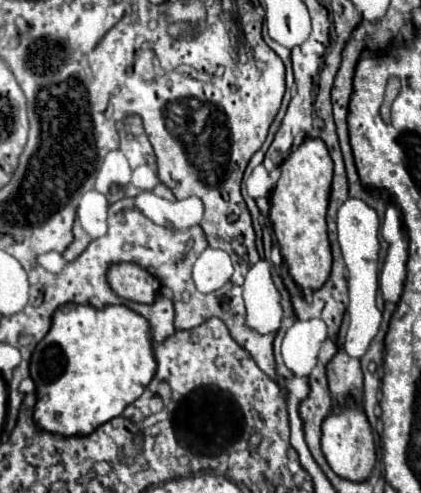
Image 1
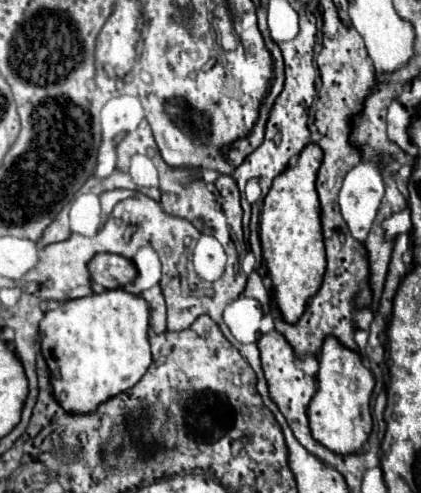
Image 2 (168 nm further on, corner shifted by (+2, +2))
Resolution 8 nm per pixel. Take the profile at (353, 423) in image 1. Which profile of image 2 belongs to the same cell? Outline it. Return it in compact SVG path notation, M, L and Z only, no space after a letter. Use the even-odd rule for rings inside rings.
M327 337L319 353L319 375L317 393L313 395L307 415L313 439L337 455L353 455L353 451L363 451L371 435L371 411L369 399L373 393L373 375L365 361L337 343L335 337Z

